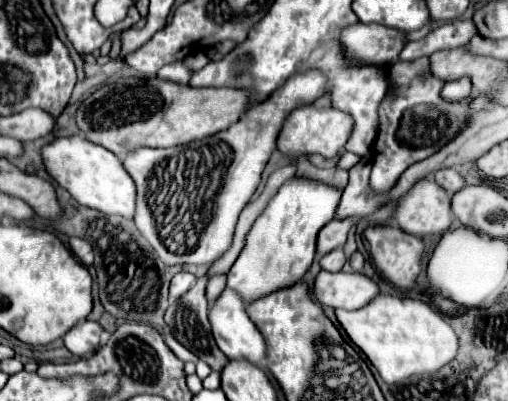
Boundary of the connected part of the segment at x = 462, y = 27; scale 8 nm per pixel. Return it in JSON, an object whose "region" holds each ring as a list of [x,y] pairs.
{"region":[[[457,19],[453,23],[443,23],[437,29],[433,29],[425,39],[409,41],[399,57],[403,61],[413,61],[423,55],[429,57],[437,49],[453,49],[453,47],[467,45],[471,41],[471,37],[477,33],[475,23],[473,23],[473,33],[471,33],[471,23],[473,23],[471,19],[467,19],[467,21]]]}

